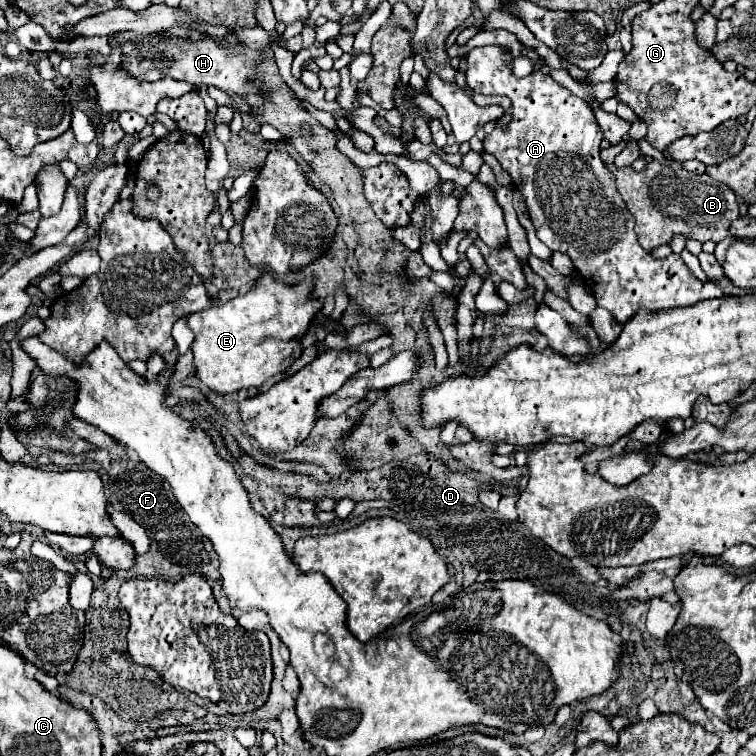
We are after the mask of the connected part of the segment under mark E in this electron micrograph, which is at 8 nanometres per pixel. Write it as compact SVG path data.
M263 271L251 291L247 291L245 295L187 317L187 325L195 333L191 351L195 355L197 377L217 393L235 393L239 389L261 387L271 377L285 373L303 353L301 339L305 337L311 321L321 309L323 303L313 297L313 277L301 281L299 285L285 285L283 281L279 283L271 273Z

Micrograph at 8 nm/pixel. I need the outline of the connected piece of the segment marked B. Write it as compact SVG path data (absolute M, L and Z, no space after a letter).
M651 161L649 169L635 171L633 167L609 167L617 179L617 189L623 195L629 211L635 215L635 233L639 235L641 247L651 253L659 245L669 243L677 233L697 239L701 243L719 243L729 235L729 225L739 217L739 203L735 193L709 177L707 173L695 175L685 169L673 169L659 161Z

